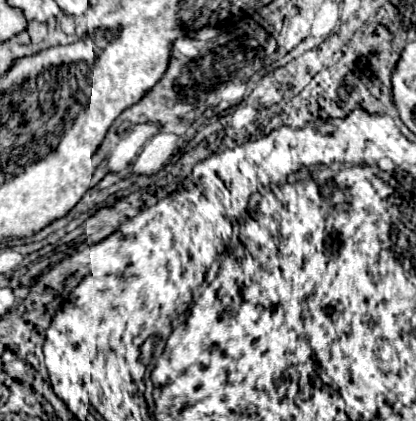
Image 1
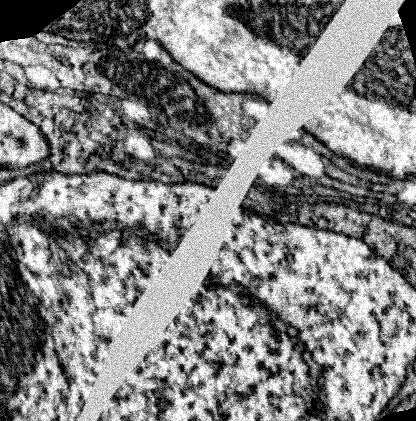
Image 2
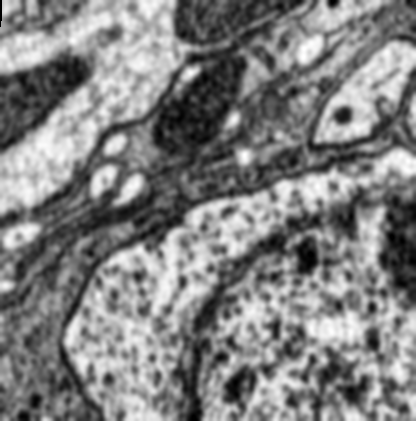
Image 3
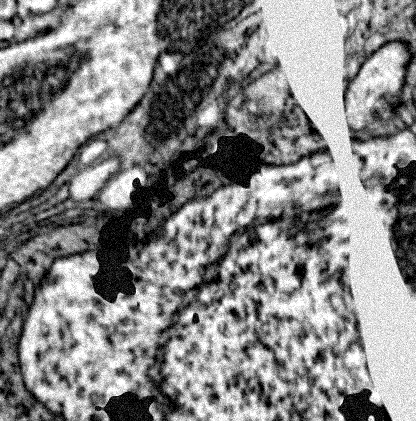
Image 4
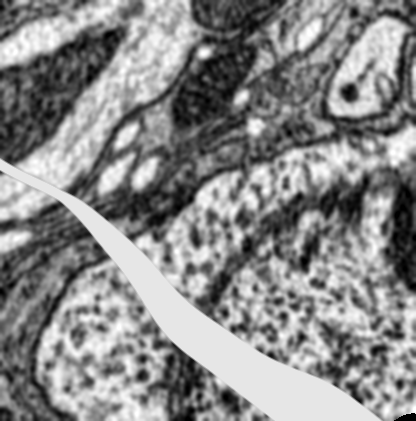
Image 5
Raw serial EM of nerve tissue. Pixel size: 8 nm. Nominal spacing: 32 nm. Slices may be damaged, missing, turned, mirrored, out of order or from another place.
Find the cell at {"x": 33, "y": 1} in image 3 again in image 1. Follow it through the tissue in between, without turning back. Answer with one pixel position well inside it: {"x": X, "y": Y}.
{"x": 38, "y": 31}

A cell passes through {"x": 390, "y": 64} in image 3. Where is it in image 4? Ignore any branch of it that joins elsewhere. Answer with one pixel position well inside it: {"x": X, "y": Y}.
{"x": 383, "y": 74}

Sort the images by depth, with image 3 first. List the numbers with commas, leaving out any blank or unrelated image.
3, 5, 2, 4, 1

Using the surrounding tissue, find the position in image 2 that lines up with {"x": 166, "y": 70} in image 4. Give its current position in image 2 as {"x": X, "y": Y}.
{"x": 156, "y": 53}

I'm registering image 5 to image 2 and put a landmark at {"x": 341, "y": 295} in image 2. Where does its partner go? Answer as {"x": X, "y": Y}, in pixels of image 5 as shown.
{"x": 113, "y": 326}

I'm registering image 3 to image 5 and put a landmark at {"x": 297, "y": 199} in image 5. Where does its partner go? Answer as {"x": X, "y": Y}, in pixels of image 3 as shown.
{"x": 288, "y": 219}

